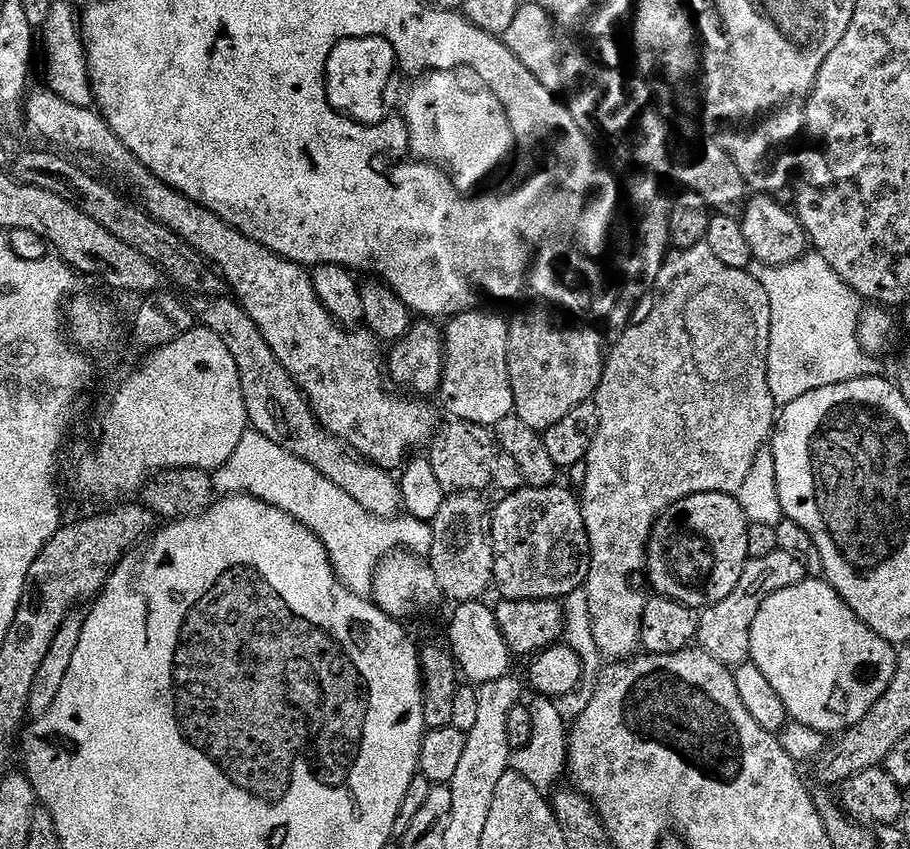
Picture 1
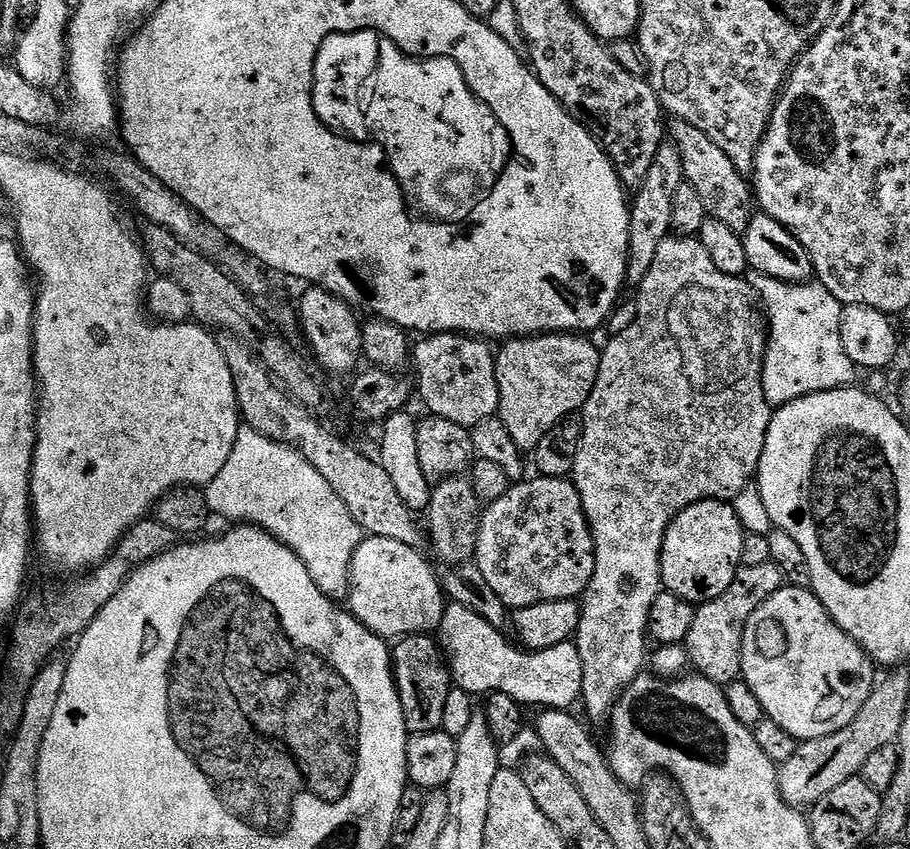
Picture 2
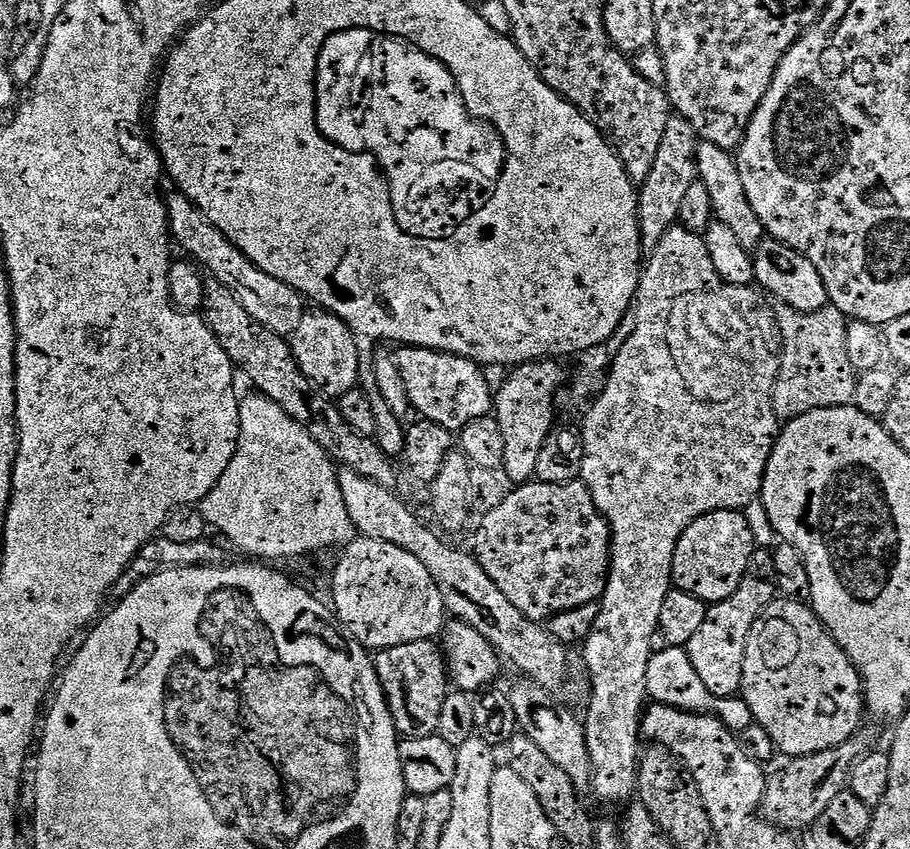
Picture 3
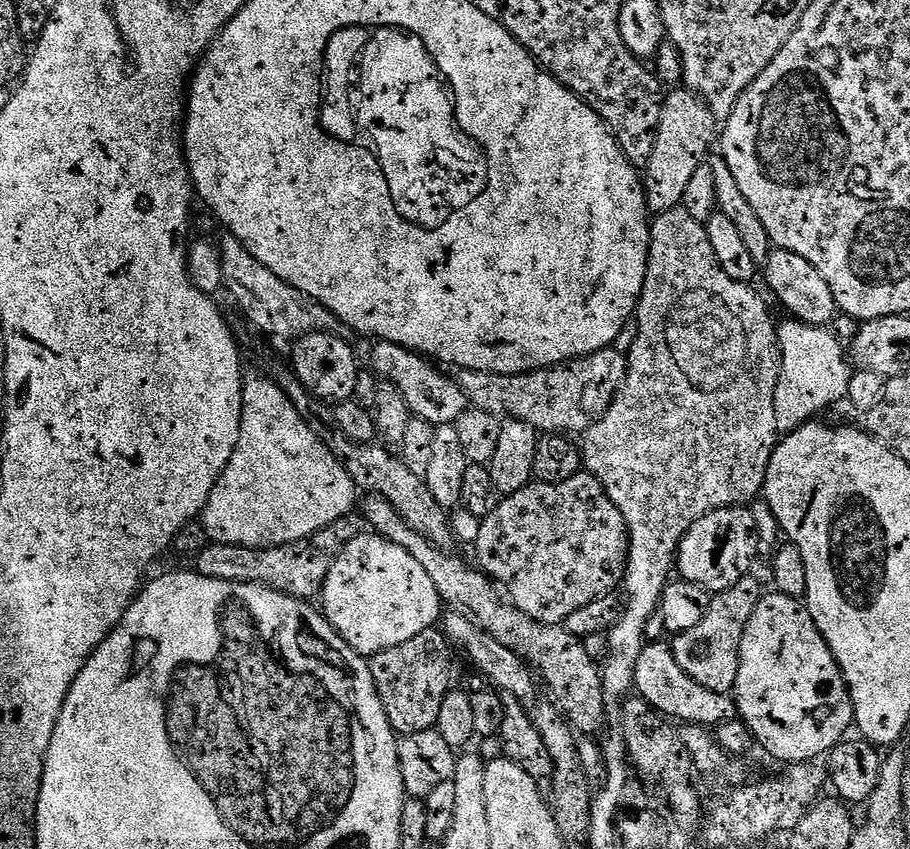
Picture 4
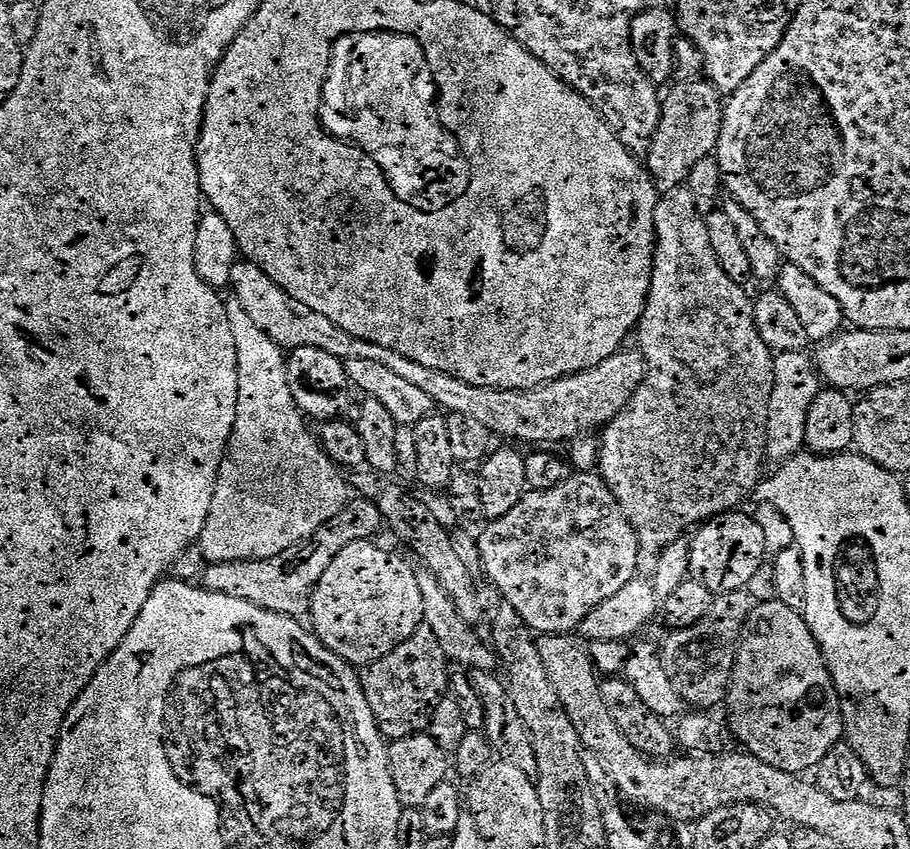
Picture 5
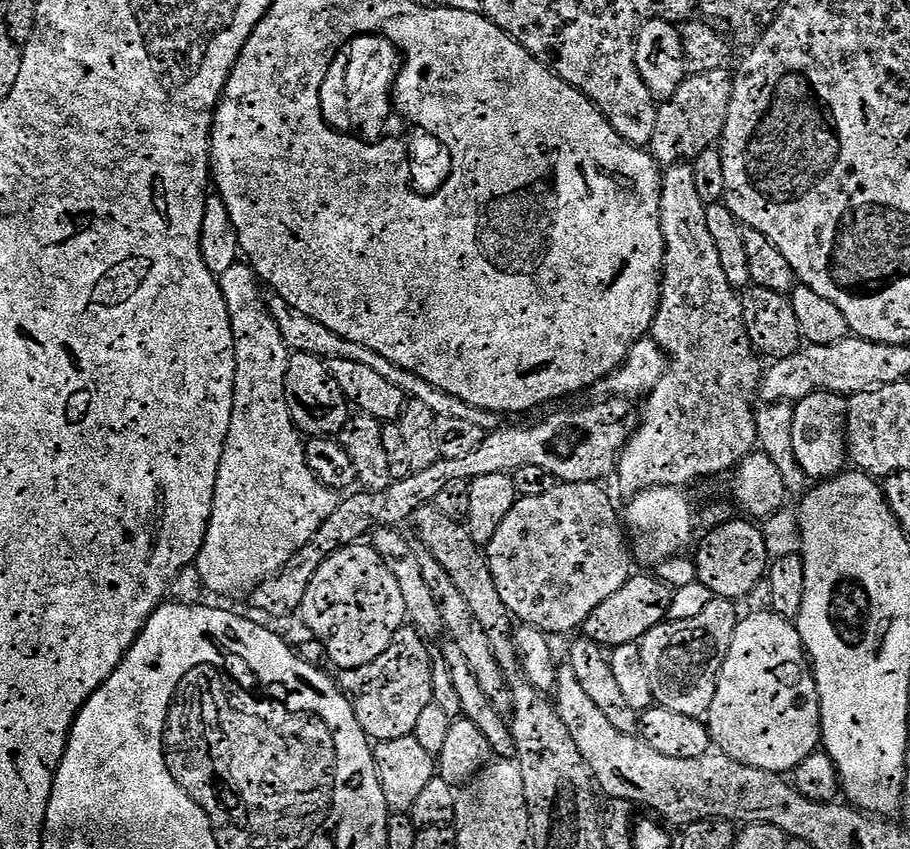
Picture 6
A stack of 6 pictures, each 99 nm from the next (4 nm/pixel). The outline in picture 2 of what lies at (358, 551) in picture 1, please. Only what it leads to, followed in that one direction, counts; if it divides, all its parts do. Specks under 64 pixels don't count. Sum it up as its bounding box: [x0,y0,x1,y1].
[206,427,366,602]

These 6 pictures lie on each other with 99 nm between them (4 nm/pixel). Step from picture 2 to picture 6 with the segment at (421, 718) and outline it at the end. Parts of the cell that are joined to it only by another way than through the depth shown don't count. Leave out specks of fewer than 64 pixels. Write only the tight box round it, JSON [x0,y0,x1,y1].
[354,626,435,743]

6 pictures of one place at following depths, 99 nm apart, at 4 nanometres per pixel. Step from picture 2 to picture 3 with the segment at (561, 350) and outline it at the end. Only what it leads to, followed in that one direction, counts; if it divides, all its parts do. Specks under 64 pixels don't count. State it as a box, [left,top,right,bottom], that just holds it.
[494,360,566,484]

